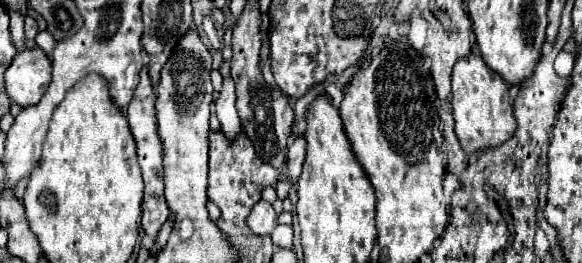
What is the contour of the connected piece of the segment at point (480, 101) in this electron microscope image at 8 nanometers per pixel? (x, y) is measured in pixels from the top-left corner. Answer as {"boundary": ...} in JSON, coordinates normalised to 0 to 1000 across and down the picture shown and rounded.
{"boundary":[[[811,198],[808,213],[784,236],[777,274],[777,441],[784,464],[780,502],[801,586],[863,555],[880,525],[887,456],[876,403],[873,335],[876,327],[832,243],[825,205]]]}

